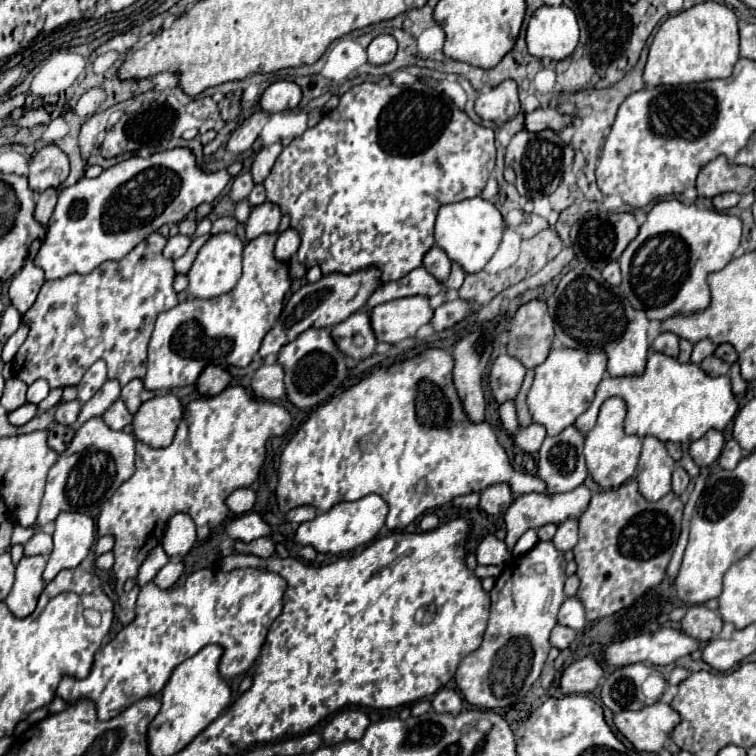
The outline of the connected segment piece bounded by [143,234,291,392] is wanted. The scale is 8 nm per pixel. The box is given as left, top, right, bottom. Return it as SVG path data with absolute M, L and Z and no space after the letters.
M263 234L243 250L243 276L237 286L211 300L189 298L157 318L147 358L147 390L171 390L195 384L205 366L247 366L257 354L263 336L283 310L285 294L291 288L289 266L273 256L277 234Z

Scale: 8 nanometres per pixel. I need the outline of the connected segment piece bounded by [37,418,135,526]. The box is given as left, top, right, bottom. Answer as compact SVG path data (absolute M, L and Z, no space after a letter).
M103 418L87 420L75 434L69 448L59 456L57 464L49 470L45 496L39 508L37 524L53 522L59 512L81 512L91 518L99 516L99 508L115 490L135 472L135 438L127 432L111 430Z

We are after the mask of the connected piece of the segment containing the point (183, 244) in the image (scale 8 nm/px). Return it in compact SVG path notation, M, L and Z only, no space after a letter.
M177 234L177 236L169 238L169 242L167 242L167 246L165 246L163 254L165 254L165 258L171 258L171 260L177 260L177 258L181 258L181 256L183 256L183 254L187 252L189 244L191 244L191 238L189 238L189 236L183 236L183 234Z

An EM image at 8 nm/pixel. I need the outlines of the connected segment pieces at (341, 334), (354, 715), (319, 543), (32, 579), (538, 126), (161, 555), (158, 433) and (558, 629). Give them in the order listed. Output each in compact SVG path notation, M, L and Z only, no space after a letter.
M355 312L341 324L333 328L333 338L339 350L353 360L365 360L375 354L377 338L371 328L371 314L369 312Z
M343 710L333 716L333 720L323 730L323 742L325 746L331 746L335 742L345 742L351 738L361 738L369 726L367 714L359 710Z
M369 494L355 502L341 502L339 506L333 506L329 512L317 514L311 522L303 522L295 532L295 540L303 546L307 544L313 546L317 552L343 554L371 542L385 524L385 518L387 518L387 502L383 502L379 494Z
M25 556L17 564L15 584L5 600L5 604L17 618L25 618L35 610L37 598L45 588L45 580L41 576L45 564L47 564L45 556Z
M539 108L531 114L525 114L525 130L529 132L539 132L539 130L555 130L559 132L561 128L569 126L573 120L573 116L567 114L559 114L559 110L551 110L551 108Z
M162 545L157 546L149 556L147 556L147 560L143 562L143 566L141 566L141 570L139 570L139 576L137 576L137 584L139 586L145 586L147 582L151 582L153 578L155 578L157 572L165 566L169 562L169 556L163 552Z
M155 396L141 404L133 416L135 438L151 448L167 448L173 442L177 424L183 416L183 406L177 396Z
M557 624L553 628L553 632L551 632L551 644L555 648L559 648L559 650L565 650L573 642L573 638L575 638L575 630L571 630L567 626L559 626Z

